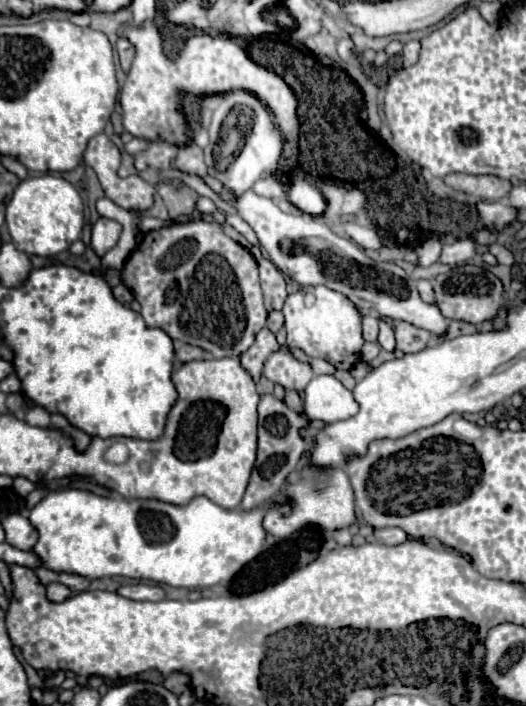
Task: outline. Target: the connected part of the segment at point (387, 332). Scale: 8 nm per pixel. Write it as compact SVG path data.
M380 320L380 334L378 334L378 344L384 348L384 350L394 350L396 348L396 340L394 340L394 330L384 322Z

